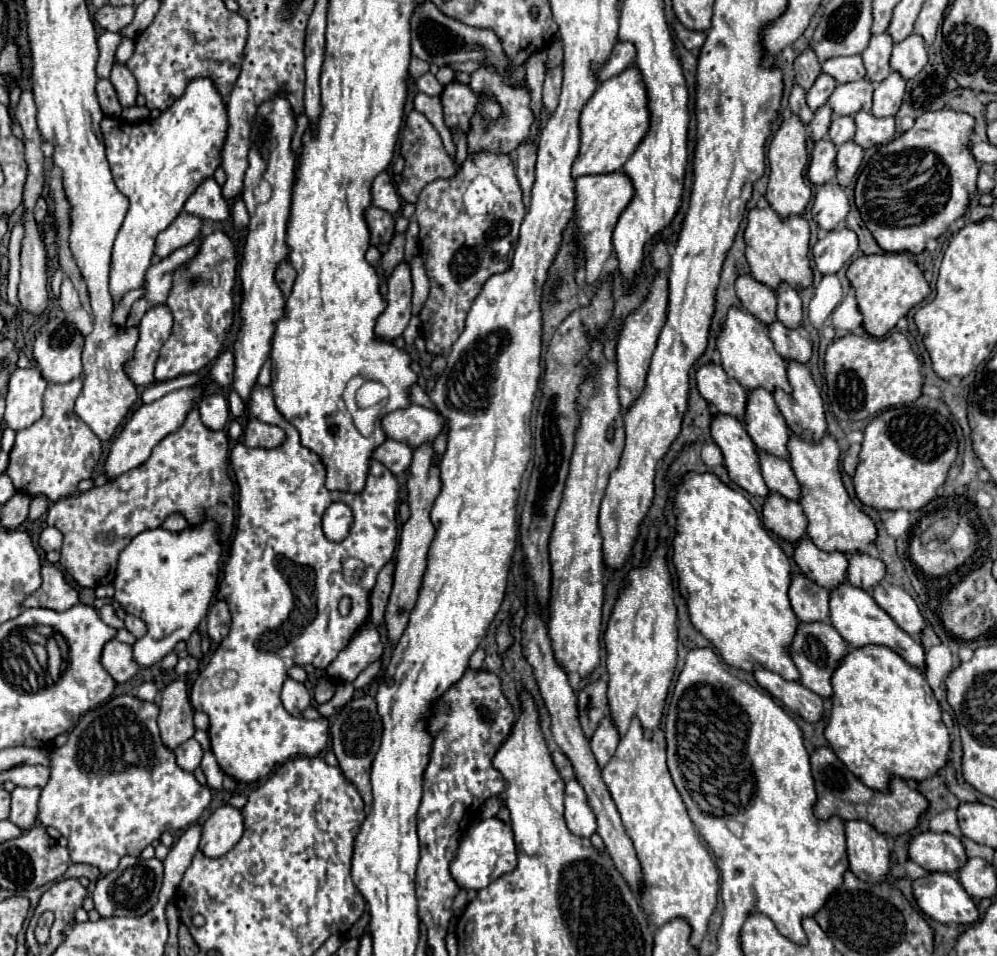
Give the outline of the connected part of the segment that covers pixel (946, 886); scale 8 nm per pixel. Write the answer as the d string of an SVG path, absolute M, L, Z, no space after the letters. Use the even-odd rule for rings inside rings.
M930 873L912 883L918 907L938 923L968 925L980 919L978 907L964 893L954 873Z

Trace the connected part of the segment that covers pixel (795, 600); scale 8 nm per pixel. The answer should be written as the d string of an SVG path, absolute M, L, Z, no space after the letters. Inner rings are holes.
M794 575L790 585L790 603L794 613L802 623L808 621L826 621L830 617L828 613L828 601L830 591L816 585L812 579L804 575Z

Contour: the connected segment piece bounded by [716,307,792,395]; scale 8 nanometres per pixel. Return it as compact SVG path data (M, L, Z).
M736 307L728 311L728 317L716 341L716 347L722 357L722 369L728 373L728 377L736 379L746 391L762 387L762 389L768 389L770 393L774 393L776 389L782 389L786 395L792 393L792 387L786 375L786 361L776 353L768 337L768 329L764 329L764 323L760 323L748 311L740 311Z

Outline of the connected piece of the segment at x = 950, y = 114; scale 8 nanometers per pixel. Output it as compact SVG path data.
M952 109L924 113L910 131L880 145L866 161L856 181L854 201L884 251L918 255L928 239L938 239L966 213L978 177L970 151L972 129L974 117L968 113Z

